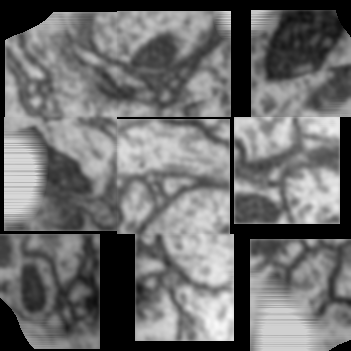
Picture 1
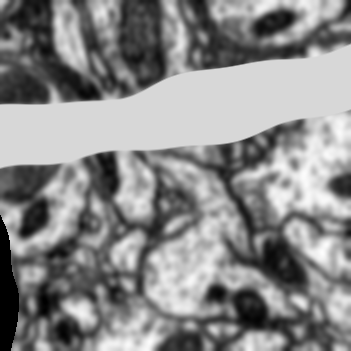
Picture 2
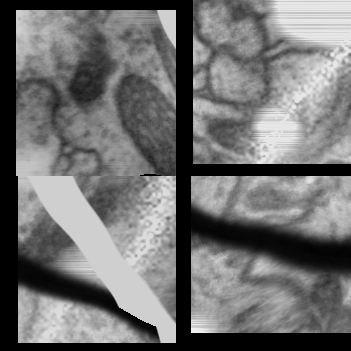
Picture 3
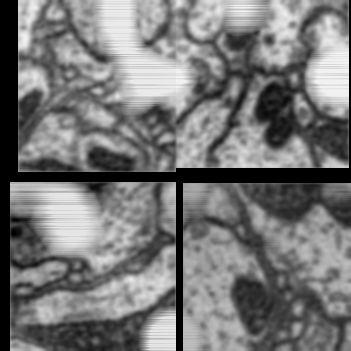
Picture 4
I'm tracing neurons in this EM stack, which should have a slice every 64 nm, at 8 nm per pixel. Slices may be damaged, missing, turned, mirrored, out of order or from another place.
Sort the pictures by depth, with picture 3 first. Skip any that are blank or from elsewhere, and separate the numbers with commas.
3, 1, 4, 2

